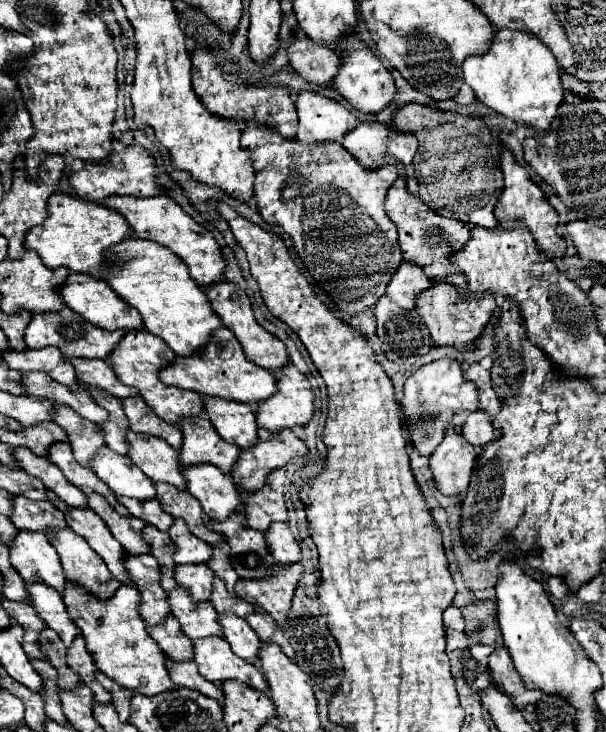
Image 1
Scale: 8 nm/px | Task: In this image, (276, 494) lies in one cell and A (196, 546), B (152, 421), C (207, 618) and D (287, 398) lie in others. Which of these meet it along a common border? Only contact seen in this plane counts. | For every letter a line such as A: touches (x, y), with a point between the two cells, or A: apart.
A: apart
B: apart
C: apart
D: apart

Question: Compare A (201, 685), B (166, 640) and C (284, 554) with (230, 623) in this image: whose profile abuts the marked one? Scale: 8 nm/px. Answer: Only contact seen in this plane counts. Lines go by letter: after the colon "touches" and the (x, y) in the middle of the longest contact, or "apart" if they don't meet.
A: apart
B: apart
C: apart

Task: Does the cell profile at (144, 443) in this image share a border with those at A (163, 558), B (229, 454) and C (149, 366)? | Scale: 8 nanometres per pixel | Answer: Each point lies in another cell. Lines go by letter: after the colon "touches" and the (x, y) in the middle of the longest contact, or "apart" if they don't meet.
A: apart
B: touches (179, 459)
C: apart

